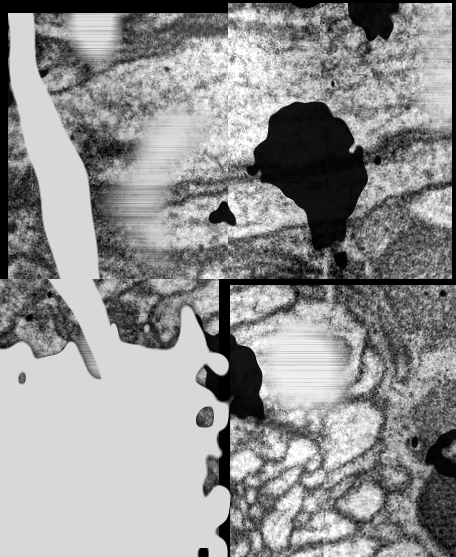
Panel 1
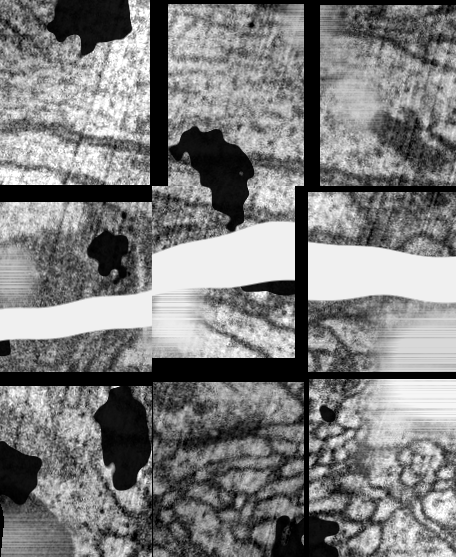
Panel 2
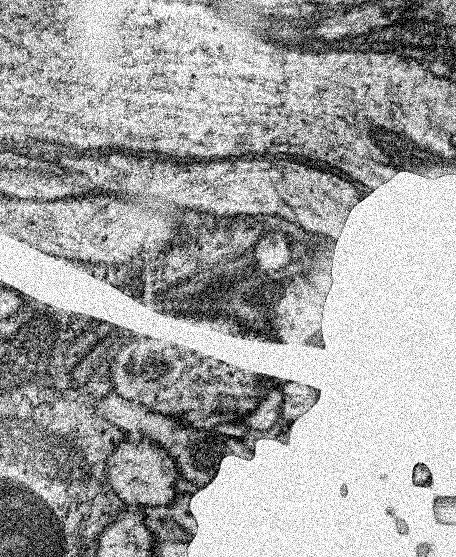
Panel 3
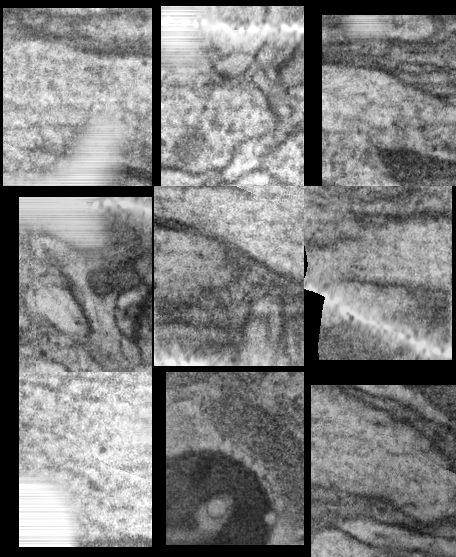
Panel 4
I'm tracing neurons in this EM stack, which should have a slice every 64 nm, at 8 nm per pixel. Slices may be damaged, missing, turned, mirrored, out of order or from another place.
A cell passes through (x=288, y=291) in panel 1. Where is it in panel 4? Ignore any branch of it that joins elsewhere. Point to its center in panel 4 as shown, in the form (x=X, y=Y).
(x=329, y=550)

